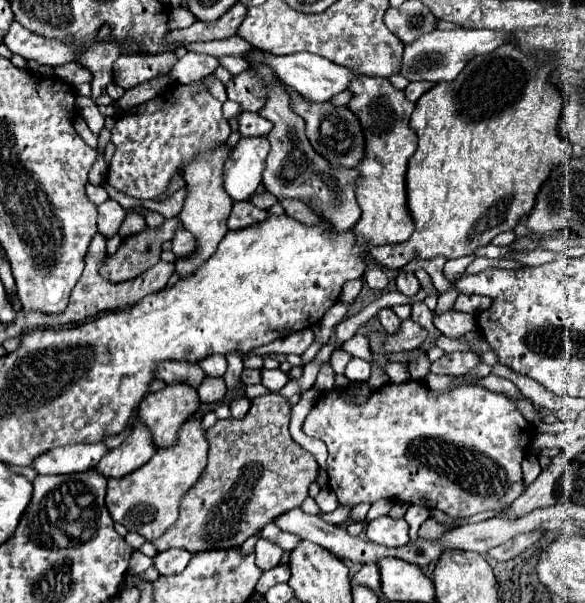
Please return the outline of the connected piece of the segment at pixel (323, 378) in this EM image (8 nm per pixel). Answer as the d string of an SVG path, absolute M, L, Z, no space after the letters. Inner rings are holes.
M325 361L325 363L321 365L321 369L319 369L319 375L317 375L317 387L327 391L327 389L333 387L333 381L335 381L335 373L333 373L329 361Z

